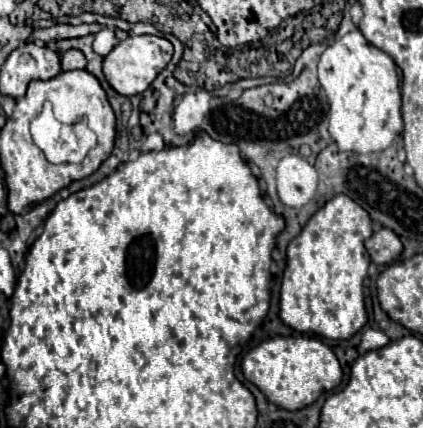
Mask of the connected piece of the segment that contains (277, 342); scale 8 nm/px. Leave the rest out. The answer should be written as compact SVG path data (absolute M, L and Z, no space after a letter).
M278 336L266 340L246 352L240 366L244 378L272 404L284 410L300 410L312 404L322 392L328 392L342 382L342 370L334 352L320 340L308 336Z

